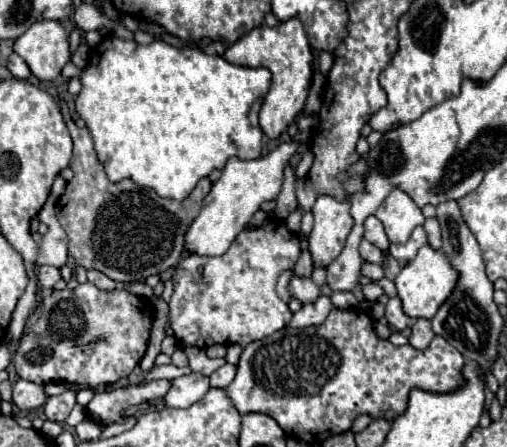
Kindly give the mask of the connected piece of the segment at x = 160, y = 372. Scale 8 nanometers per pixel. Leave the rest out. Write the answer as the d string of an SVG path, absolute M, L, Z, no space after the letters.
M167 364L167 366L155 366L155 368L151 370L151 374L149 374L143 382L157 380L157 378L167 378L167 380L171 380L171 378L185 376L185 374L189 374L189 368L177 368L177 366L173 366L173 364Z

